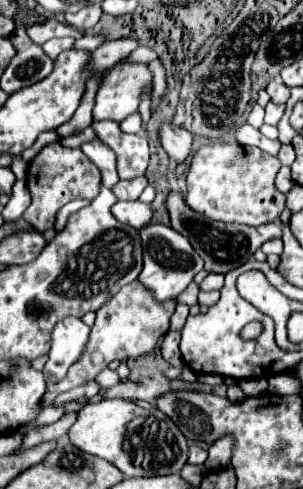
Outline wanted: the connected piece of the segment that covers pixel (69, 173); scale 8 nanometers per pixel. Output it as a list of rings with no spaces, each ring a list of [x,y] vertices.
[[[51,143],[41,149],[41,153],[29,162],[26,183],[31,195],[31,206],[23,213],[37,231],[47,231],[55,223],[57,211],[73,199],[95,199],[101,187],[101,171],[91,163],[81,149],[67,149],[59,143]]]

